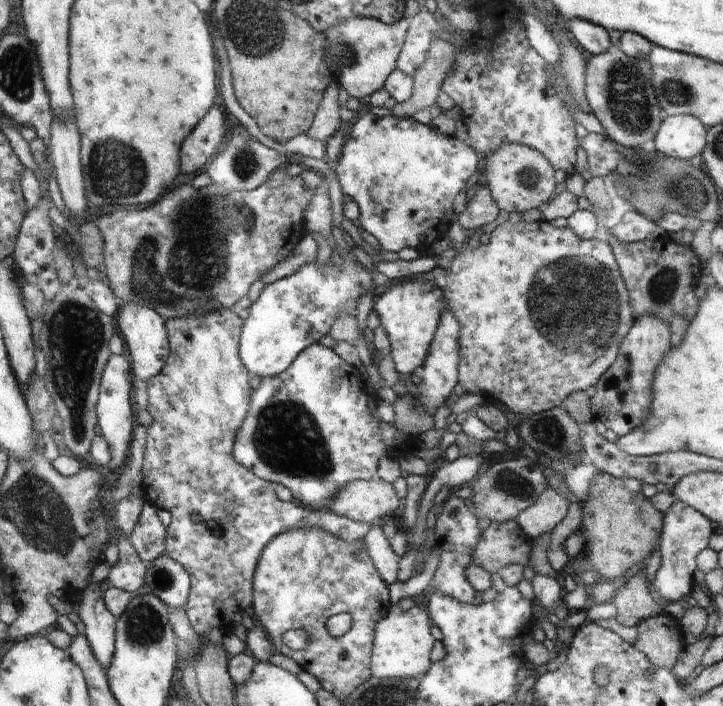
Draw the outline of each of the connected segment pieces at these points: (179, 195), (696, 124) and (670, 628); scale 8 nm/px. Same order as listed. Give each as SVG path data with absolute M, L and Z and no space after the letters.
M276 169L258 188L244 190L234 189L226 191L220 186L210 184L204 188L196 189L190 186L180 186L172 192L168 192L168 196L164 196L164 200L160 200L160 204L152 204L148 208L142 210L124 210L124 208L112 209L104 211L95 216L99 221L100 230L104 233L106 240L106 276L109 279L109 285L114 290L115 295L121 301L132 302L132 304L140 304L140 306L150 306L163 317L164 320L176 318L176 316L206 316L210 312L222 312L222 310L232 309L232 306L248 294L248 288L252 286L254 280L258 280L262 274L266 276L268 272L274 270L278 264L282 264L289 256L292 256L295 247L298 246L304 234L307 233L305 225L305 213L307 208L311 206L312 199L315 198L314 190L304 187L302 178L290 178L284 169Z
M690 114L665 116L656 138L650 145L662 155L689 161L701 154L706 130L699 117Z
M660 612L654 618L640 621L638 630L635 647L646 654L655 668L671 671L676 665L678 654L684 648L679 623L665 612Z

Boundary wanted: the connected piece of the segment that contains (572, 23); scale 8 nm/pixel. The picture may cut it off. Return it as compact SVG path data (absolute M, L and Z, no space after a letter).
M574 19L565 21L564 24L573 41L586 55L604 54L610 50L612 44L608 31L599 24Z

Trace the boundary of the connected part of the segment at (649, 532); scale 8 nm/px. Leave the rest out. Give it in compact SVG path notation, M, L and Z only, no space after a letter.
M598 470L582 505L581 526L589 537L584 555L589 558L592 569L604 576L606 583L615 585L621 578L627 579L642 566L646 566L652 555L656 556L656 552L660 552L665 512L660 512L642 490L630 491L623 480Z

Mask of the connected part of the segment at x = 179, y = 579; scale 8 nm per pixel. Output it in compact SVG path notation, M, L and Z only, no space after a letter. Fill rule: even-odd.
M168 555L158 556L148 564L145 583L168 608L185 608L191 587L190 576L184 567Z

